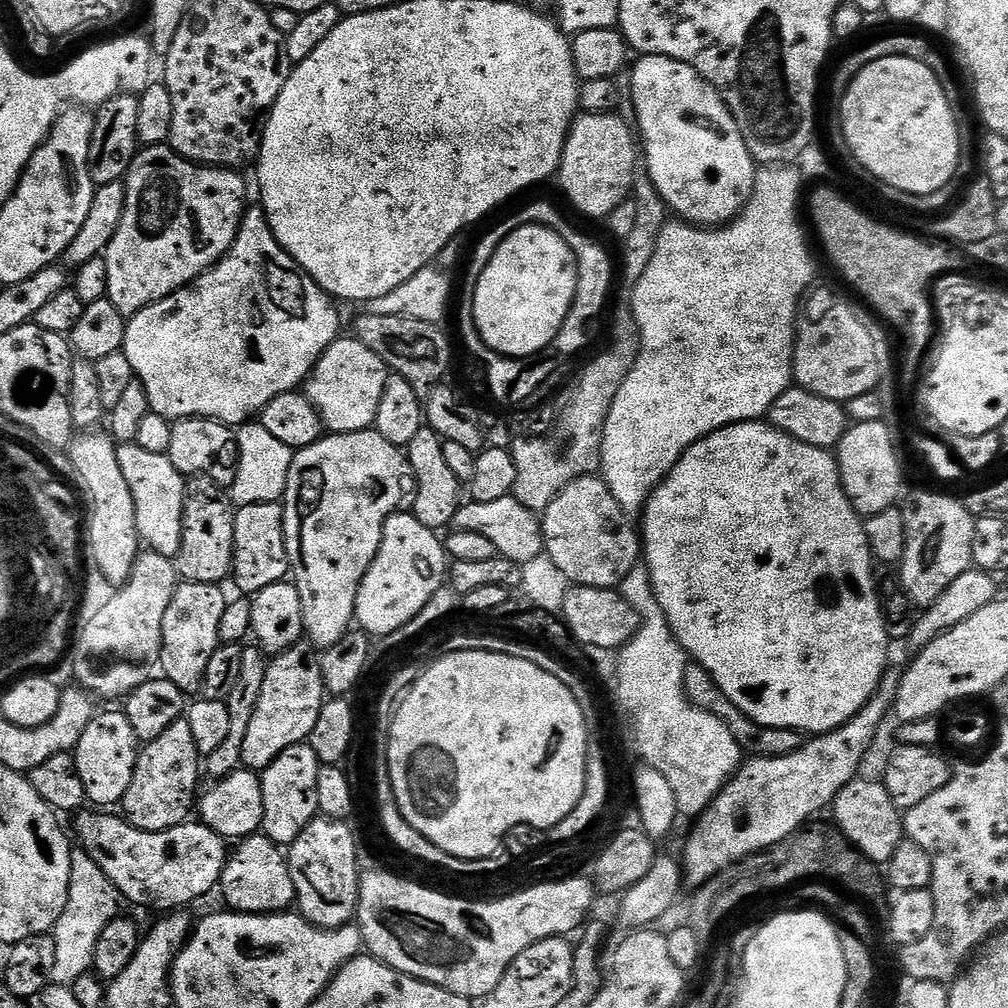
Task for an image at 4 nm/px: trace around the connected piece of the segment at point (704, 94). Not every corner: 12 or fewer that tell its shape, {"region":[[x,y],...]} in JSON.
{"region":[[690,66],[630,68],[658,194],[729,224],[758,171],[719,90]]}

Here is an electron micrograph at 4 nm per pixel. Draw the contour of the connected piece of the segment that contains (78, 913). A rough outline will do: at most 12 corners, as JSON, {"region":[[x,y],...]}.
{"region":[[73,849],[67,900],[52,926],[50,982],[91,971],[119,890]]}

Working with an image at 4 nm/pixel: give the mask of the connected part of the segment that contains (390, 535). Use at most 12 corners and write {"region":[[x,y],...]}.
{"region":[[408,510],[385,522],[355,623],[394,634],[445,587],[437,529]]}

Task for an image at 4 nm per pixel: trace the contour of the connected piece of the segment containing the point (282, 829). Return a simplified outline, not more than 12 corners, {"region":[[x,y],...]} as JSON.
{"region":[[307,742],[263,769],[263,835],[281,846],[317,819],[318,754]]}

